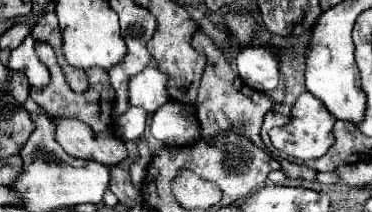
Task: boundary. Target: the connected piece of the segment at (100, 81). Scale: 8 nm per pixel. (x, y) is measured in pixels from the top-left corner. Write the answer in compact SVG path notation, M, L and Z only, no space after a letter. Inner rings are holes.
M36 42L36 54L38 54L40 62L50 70L50 84L44 86L44 88L30 88L30 98L40 108L44 108L44 112L50 112L50 116L56 118L56 120L60 120L60 118L76 118L76 120L86 122L94 130L94 134L110 132L112 130L112 108L114 108L116 92L108 82L108 72L102 70L102 68L86 70L90 86L88 86L86 92L76 94L74 90L70 90L70 86L68 86L68 82L64 78L64 72L56 62L56 54L54 54L52 46L48 46L46 42Z

